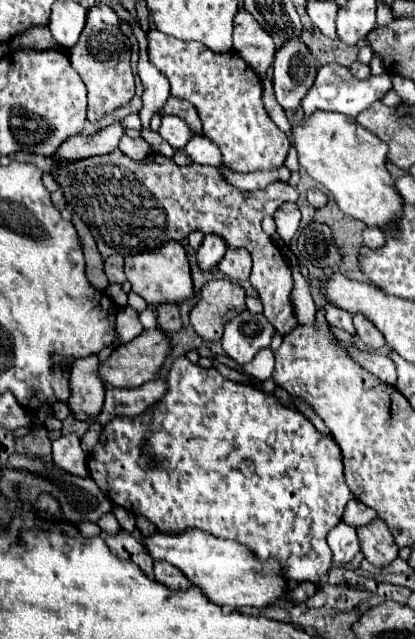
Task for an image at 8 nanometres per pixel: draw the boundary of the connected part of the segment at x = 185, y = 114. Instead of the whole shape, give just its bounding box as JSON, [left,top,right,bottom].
[160,98,202,134]

